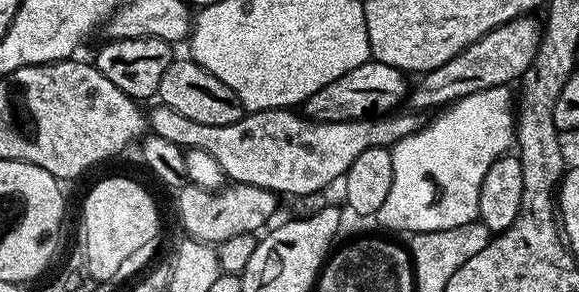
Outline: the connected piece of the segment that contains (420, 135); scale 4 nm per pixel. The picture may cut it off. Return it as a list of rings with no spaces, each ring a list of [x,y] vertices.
[[[501,85],[461,97],[453,105],[445,106],[431,125],[430,122],[423,124],[412,135],[400,139],[392,152],[392,188],[376,214],[376,221],[386,229],[395,229],[398,233],[407,229],[407,234],[413,235],[444,231],[478,220],[480,183],[484,183],[488,167],[492,167],[496,159],[507,156],[509,149],[506,148],[509,145],[511,148],[516,141],[516,101],[510,92],[507,86]]]

